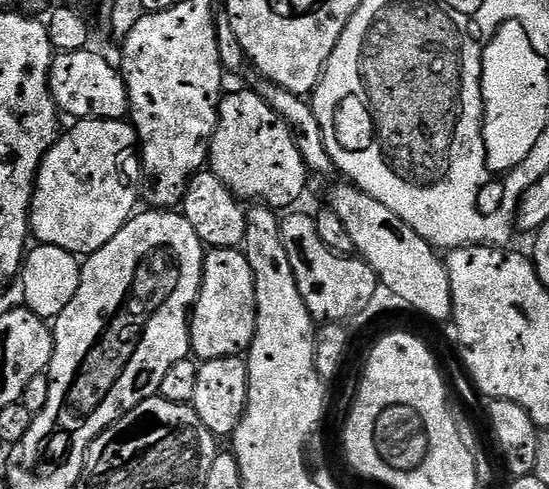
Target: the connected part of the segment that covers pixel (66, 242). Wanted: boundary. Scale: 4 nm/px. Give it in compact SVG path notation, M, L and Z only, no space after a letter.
M81 119L71 124L73 127L68 132L61 134L57 138L56 143L44 155L42 165L36 174L36 188L32 194L32 208L28 214L28 225L30 235L37 244L45 243L46 245L54 245L58 249L66 249L72 255L77 257L87 257L92 255L98 249L102 249L102 245L106 245L106 241L110 241L110 237L114 237L114 233L118 233L118 229L122 229L128 224L128 220L132 218L137 210L136 202L142 199L142 172L140 169L140 153L138 150L138 140L136 138L136 129L131 122L123 119Z

